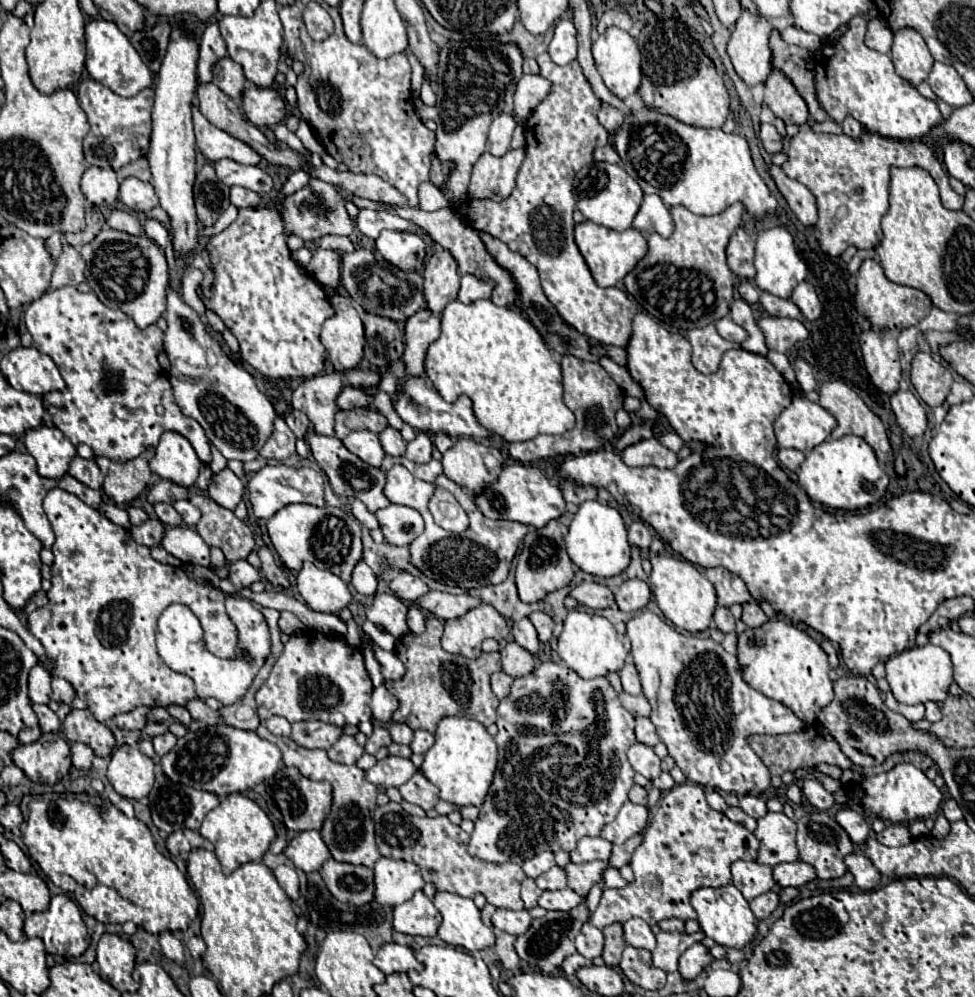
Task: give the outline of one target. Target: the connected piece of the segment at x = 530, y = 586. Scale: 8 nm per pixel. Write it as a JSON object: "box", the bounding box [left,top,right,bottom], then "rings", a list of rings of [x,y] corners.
{"box":[516,520,574,602],"rings":[[[554,520],[542,528],[530,528],[526,538],[522,540],[522,548],[520,548],[520,556],[516,564],[516,586],[518,586],[518,594],[522,602],[542,600],[548,592],[568,586],[572,576],[574,576],[574,566],[566,554],[562,524]]]}

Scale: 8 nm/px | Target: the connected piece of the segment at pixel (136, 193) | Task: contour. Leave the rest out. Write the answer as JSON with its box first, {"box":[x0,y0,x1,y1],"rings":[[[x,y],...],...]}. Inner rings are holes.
{"box":[120,178,158,212],"rings":[[[124,178],[120,182],[120,202],[132,212],[150,212],[158,204],[158,196],[150,182],[138,178]]]}

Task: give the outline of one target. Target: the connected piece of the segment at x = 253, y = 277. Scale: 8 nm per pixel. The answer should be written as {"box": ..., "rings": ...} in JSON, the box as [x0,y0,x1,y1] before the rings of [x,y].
{"box":[198,200,334,380],"rings":[[[280,200],[268,208],[240,208],[236,222],[210,238],[208,254],[214,270],[214,288],[208,292],[198,290],[198,294],[204,298],[204,304],[222,318],[226,328],[234,332],[240,342],[244,362],[252,364],[264,376],[276,380],[302,380],[320,374],[326,356],[320,342],[320,326],[326,318],[330,318],[330,314],[334,314],[334,310],[322,286],[292,260],[286,246]]]}

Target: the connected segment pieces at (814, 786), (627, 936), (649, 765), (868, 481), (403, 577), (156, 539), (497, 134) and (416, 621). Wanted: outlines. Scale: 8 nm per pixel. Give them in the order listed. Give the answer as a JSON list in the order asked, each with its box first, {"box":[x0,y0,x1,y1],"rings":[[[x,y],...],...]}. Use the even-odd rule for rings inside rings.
[{"box":[802,778,834,810],"rings":[[[804,778],[802,780],[802,792],[808,798],[808,802],[818,810],[828,810],[834,804],[834,796],[816,778]]]},{"box":[624,918,656,950],"rings":[[[630,918],[624,922],[624,940],[634,948],[646,948],[646,950],[656,948],[654,932],[642,918]]]},{"box":[628,742,660,780],"rings":[[[636,742],[628,750],[628,760],[630,760],[632,768],[638,774],[642,774],[644,778],[654,780],[656,776],[660,776],[660,758],[654,754],[654,750],[650,746]]]},{"box":[798,434,888,510],"rings":[[[848,434],[838,440],[828,438],[822,444],[818,444],[814,450],[808,452],[804,464],[798,468],[798,484],[806,490],[806,494],[810,496],[812,502],[818,502],[828,508],[838,508],[838,510],[860,510],[870,504],[876,504],[886,494],[888,474],[880,468],[874,450],[862,438]]]},{"box":[388,572,428,602],"rings":[[[402,572],[402,574],[396,574],[390,582],[388,582],[390,590],[406,600],[406,602],[416,602],[418,598],[422,598],[422,594],[428,592],[428,586],[424,584],[424,580],[420,576],[414,576],[414,574],[408,574],[408,572]]]},{"box":[130,518,164,546],"rings":[[[150,518],[148,522],[144,522],[142,526],[132,526],[130,528],[130,534],[132,538],[142,544],[142,546],[160,546],[162,544],[162,534],[164,534],[164,526],[160,520],[156,518]]]},{"box":[488,114,516,156],"rings":[[[500,114],[498,118],[494,118],[494,122],[490,124],[490,134],[488,134],[488,150],[494,156],[502,156],[506,154],[506,150],[510,148],[510,140],[512,140],[512,132],[516,128],[516,120],[512,114]]]},{"box":[406,604,426,634],"rings":[[[412,604],[412,606],[408,608],[408,616],[406,616],[408,628],[410,628],[412,632],[416,632],[416,634],[422,634],[422,630],[424,630],[424,620],[426,620],[424,612],[422,612],[416,604]]]}]

